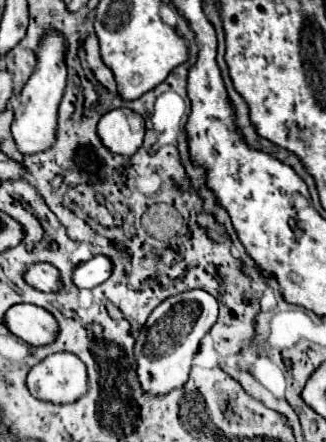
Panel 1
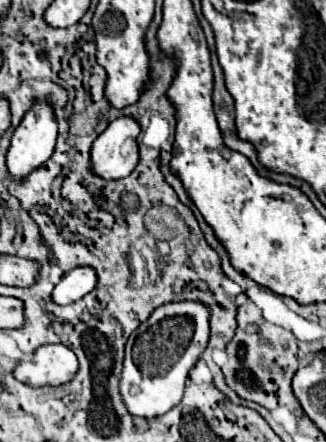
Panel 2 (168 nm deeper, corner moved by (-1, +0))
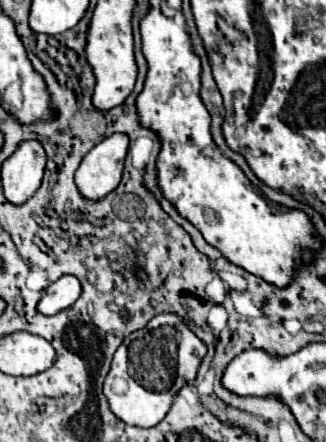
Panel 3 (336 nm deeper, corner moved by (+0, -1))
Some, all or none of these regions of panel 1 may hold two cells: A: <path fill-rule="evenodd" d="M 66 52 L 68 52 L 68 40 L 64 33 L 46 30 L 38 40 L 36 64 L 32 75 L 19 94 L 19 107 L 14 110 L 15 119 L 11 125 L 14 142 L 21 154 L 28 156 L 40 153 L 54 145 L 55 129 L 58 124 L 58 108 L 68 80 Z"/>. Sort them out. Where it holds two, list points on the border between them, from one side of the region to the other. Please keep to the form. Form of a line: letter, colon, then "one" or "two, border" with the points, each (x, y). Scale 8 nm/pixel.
A: one

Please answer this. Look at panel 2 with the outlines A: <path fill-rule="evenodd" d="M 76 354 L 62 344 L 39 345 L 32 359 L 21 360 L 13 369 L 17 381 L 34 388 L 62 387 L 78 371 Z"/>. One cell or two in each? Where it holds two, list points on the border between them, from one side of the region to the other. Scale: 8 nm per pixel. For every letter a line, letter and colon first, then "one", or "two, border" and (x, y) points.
A: one

